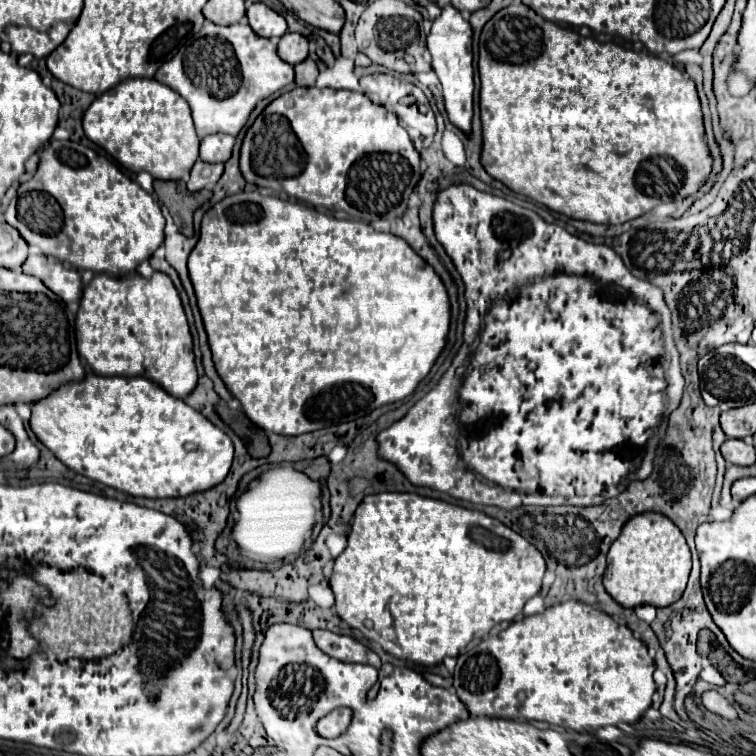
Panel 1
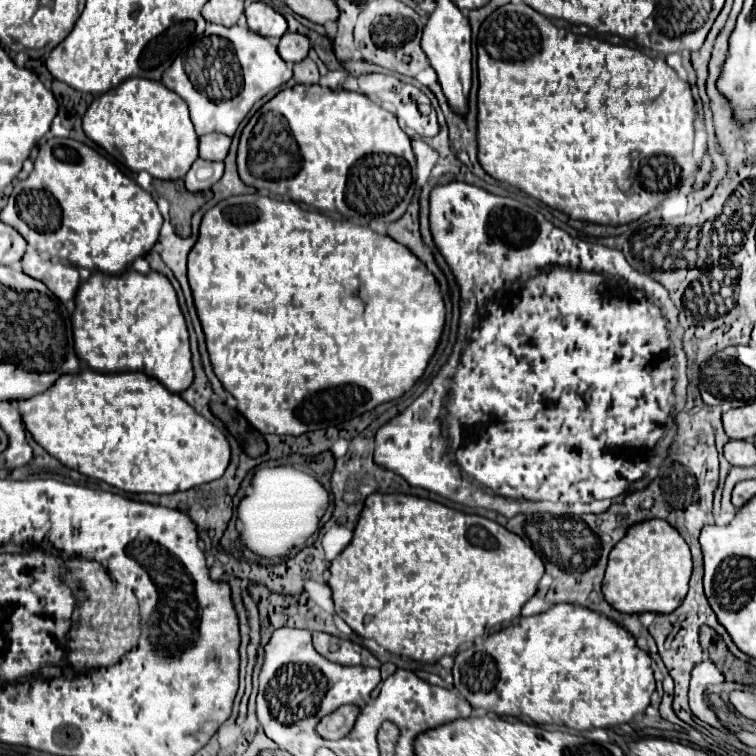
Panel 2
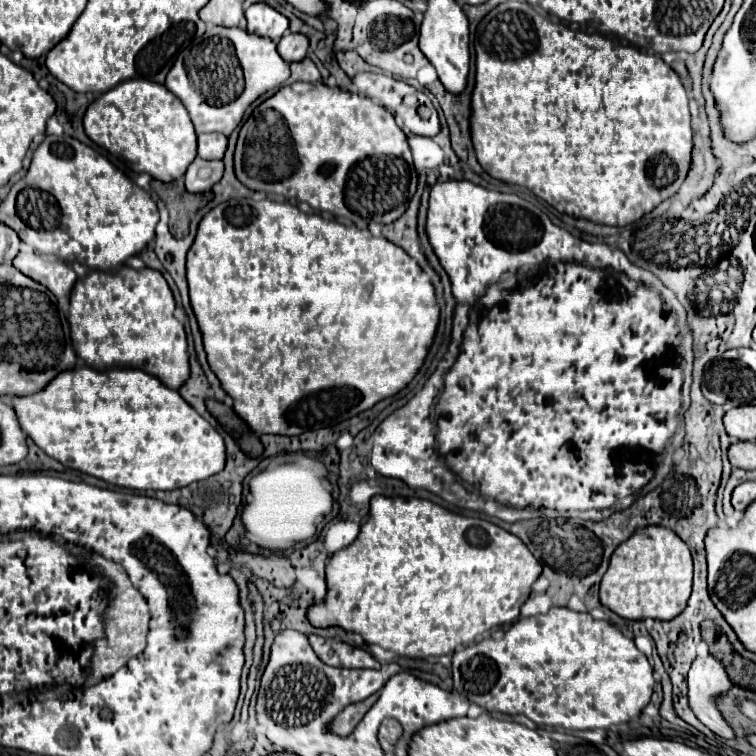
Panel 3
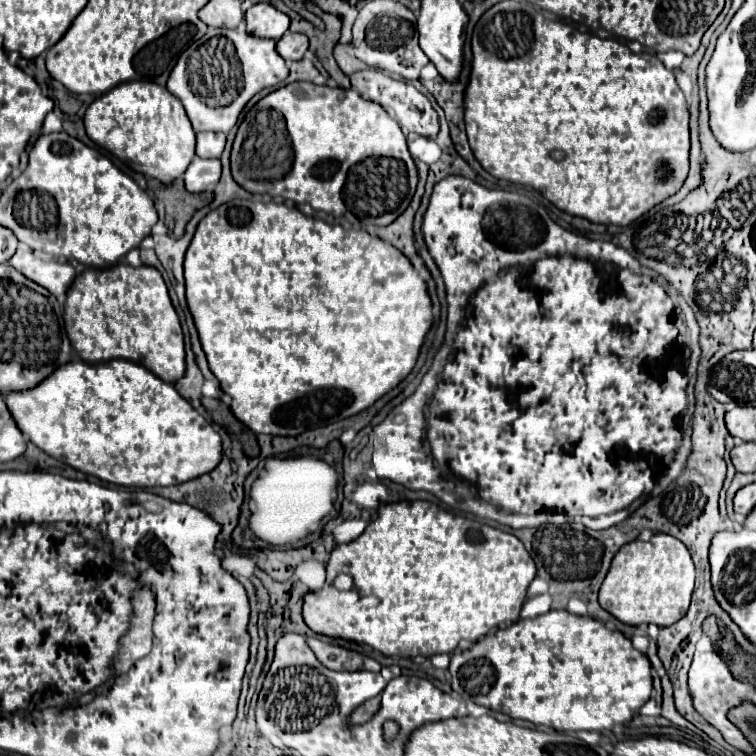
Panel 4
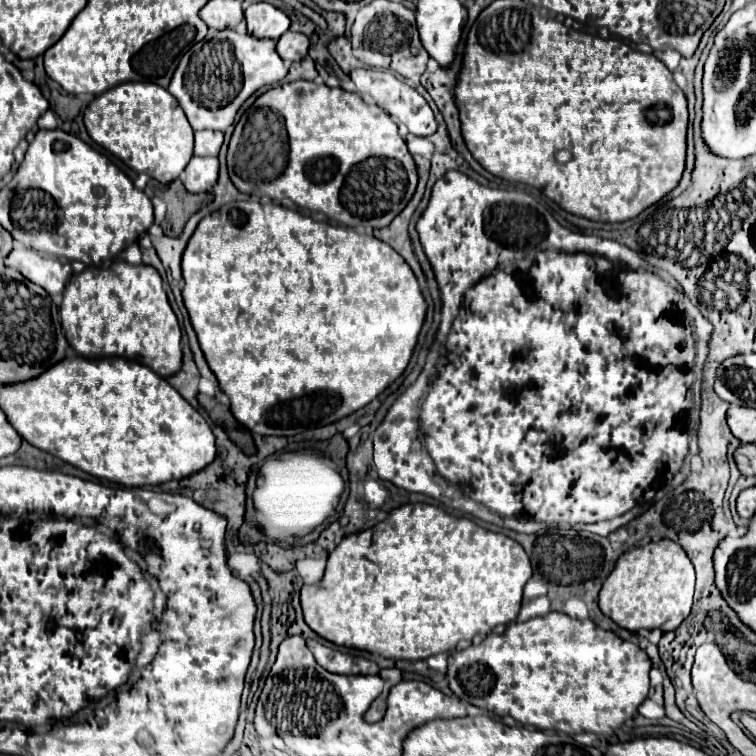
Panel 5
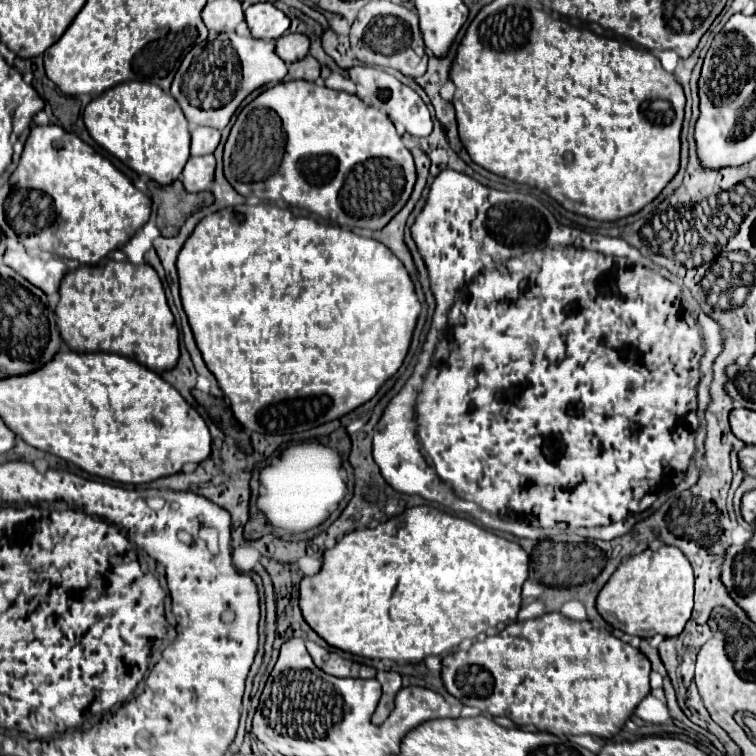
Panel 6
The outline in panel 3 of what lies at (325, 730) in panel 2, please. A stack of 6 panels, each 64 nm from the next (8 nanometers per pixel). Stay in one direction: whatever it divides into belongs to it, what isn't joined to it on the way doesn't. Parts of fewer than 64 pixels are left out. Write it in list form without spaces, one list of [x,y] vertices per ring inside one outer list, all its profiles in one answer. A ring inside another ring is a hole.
[[[380,691],[371,695],[368,699],[364,700],[364,702],[360,702],[360,704],[350,704],[350,706],[346,706],[336,718],[332,718],[330,730],[332,730],[334,734],[338,734],[338,736],[350,734],[350,730],[356,728],[356,724],[362,720],[362,716],[364,716],[366,710],[370,708],[370,704],[374,704],[379,696]]]

